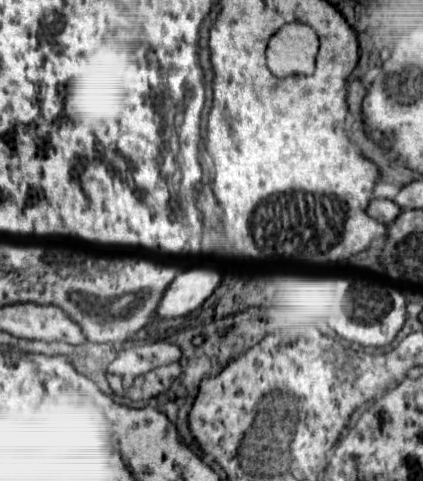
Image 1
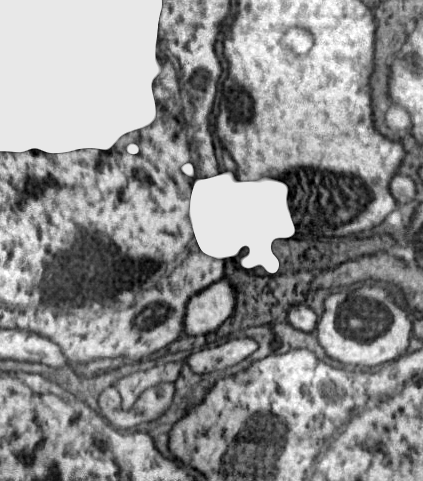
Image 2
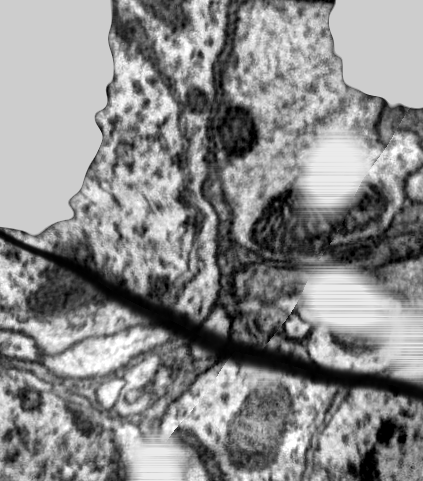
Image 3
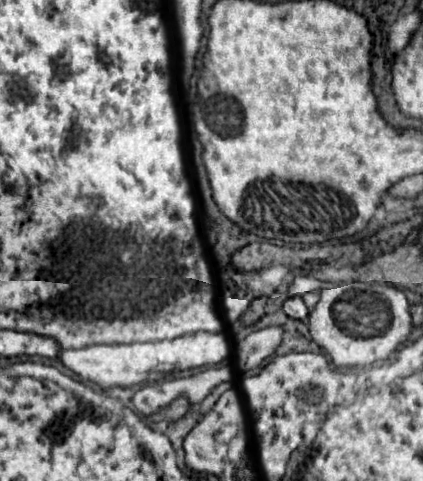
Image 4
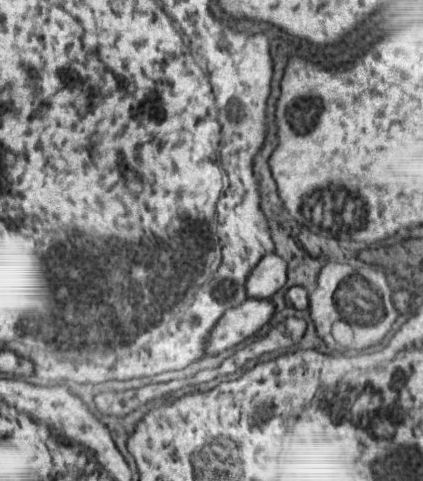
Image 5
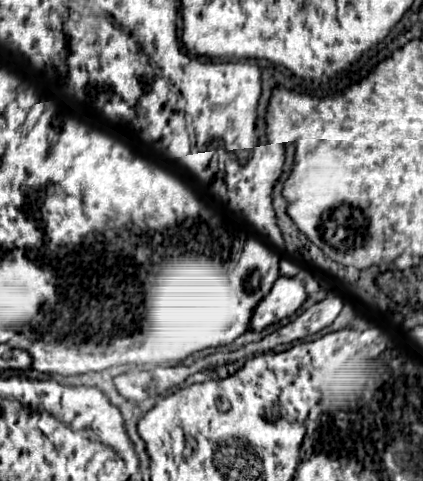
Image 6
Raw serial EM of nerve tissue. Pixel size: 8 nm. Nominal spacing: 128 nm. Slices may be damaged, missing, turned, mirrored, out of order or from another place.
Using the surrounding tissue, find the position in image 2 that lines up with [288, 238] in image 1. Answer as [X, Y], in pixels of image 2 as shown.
[295, 209]

